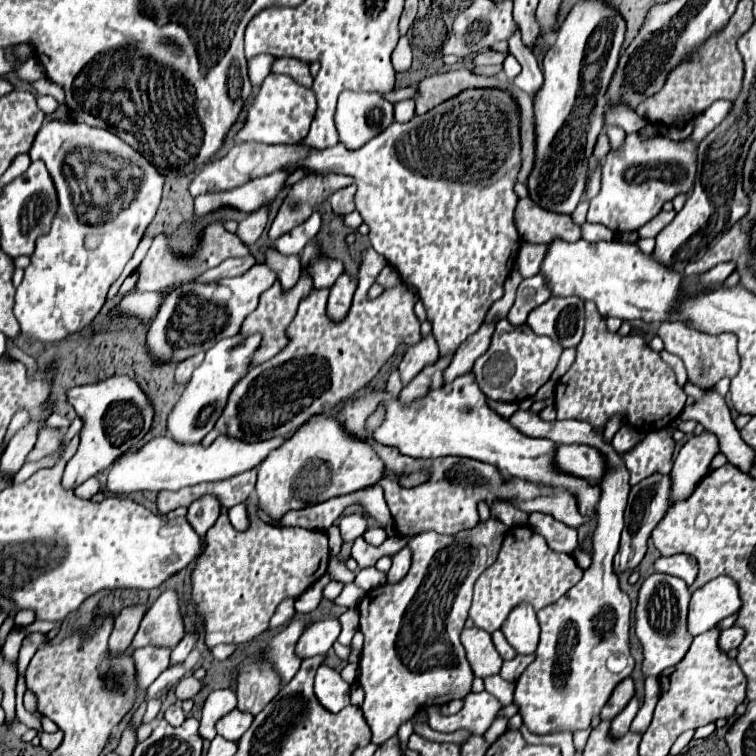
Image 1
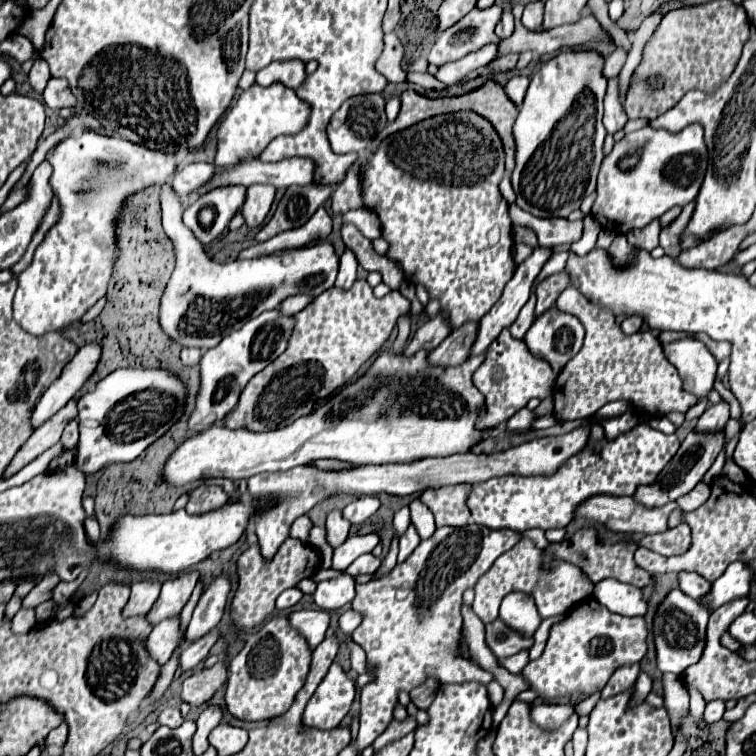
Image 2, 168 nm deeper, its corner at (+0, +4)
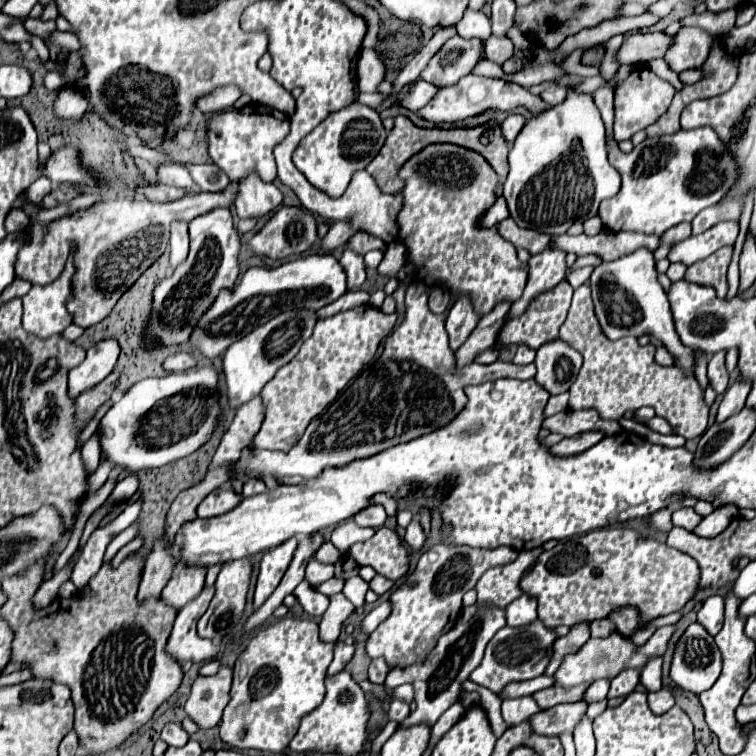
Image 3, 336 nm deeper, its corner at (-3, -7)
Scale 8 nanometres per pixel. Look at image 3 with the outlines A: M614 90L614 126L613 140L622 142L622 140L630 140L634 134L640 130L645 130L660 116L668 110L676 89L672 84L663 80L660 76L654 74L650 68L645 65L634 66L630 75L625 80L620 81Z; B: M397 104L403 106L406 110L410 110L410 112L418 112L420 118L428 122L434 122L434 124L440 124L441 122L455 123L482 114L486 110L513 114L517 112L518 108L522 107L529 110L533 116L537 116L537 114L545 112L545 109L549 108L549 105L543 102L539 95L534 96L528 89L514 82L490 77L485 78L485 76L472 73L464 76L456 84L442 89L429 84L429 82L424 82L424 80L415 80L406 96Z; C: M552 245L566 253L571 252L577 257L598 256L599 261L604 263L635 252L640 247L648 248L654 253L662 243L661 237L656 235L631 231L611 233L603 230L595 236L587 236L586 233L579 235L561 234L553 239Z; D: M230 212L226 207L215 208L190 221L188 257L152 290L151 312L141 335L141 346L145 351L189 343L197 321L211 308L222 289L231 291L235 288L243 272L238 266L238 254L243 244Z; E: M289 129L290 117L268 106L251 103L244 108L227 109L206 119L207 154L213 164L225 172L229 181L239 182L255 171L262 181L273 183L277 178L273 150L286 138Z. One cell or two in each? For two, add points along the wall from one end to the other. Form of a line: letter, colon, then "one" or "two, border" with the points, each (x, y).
A: one
B: two, border (439, 89), (428, 101), (416, 111)
C: one
D: one
E: one

